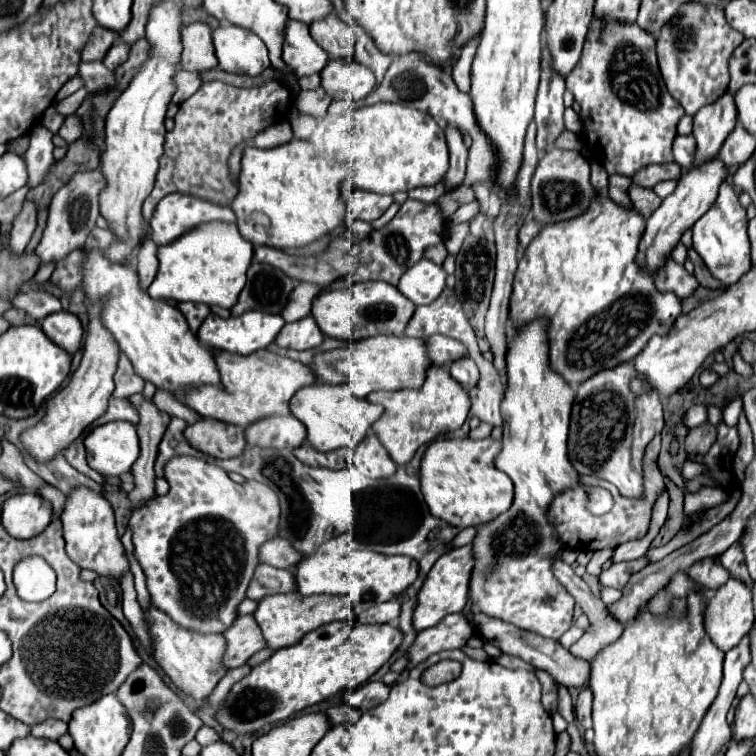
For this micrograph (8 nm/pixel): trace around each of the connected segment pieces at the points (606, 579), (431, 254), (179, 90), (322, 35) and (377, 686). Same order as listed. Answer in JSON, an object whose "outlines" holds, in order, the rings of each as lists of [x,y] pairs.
{"outlines":[[[[642,556],[638,560],[630,560],[630,562],[620,562],[620,564],[612,564],[608,570],[604,570],[600,574],[600,584],[602,586],[612,586],[612,588],[618,588],[622,590],[630,578],[630,574],[642,570],[644,566],[648,566],[648,558]]],[[[436,244],[436,246],[430,246],[426,252],[424,252],[424,258],[428,260],[434,260],[436,264],[442,264],[446,260],[446,246],[444,244]]],[[[180,70],[180,74],[176,74],[176,92],[174,92],[172,100],[174,100],[174,102],[182,102],[182,100],[190,98],[190,94],[196,92],[200,84],[202,84],[200,74]]],[[[336,12],[310,26],[310,36],[322,46],[330,58],[354,58],[354,32],[346,26]]],[[[372,680],[352,692],[346,694],[346,702],[354,708],[360,708],[360,710],[370,710],[378,704],[382,704],[390,694],[390,688],[384,684],[384,682],[378,682],[378,680]]]]}

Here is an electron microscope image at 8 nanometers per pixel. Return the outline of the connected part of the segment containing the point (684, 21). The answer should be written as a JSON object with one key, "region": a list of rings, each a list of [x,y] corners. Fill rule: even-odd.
{"region":[[[688,2],[686,6],[680,8],[678,18],[670,24],[664,26],[660,36],[658,36],[658,64],[662,78],[668,86],[668,92],[684,106],[688,116],[694,116],[702,106],[716,102],[726,90],[728,90],[728,58],[732,56],[732,50],[740,46],[744,36],[736,30],[732,30],[724,18],[724,10],[718,6],[702,6],[698,2]]]}

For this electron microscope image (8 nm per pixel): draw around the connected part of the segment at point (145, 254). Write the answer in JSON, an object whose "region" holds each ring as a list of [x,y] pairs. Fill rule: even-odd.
{"region":[[[148,238],[142,246],[140,246],[140,250],[138,250],[138,254],[136,254],[136,260],[138,260],[138,278],[140,278],[140,288],[142,290],[146,290],[150,284],[152,284],[152,280],[156,278],[156,270],[158,270],[158,258],[156,258],[156,250],[158,250],[158,246]]]}

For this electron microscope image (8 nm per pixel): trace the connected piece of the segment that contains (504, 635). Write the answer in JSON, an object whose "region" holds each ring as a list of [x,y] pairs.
{"region":[[[482,612],[474,614],[474,616],[472,616],[472,622],[474,622],[474,626],[478,628],[478,632],[480,632],[482,638],[494,642],[494,644],[496,644],[498,648],[502,648],[502,652],[506,652],[506,654],[518,656],[518,658],[522,658],[524,662],[532,664],[534,668],[540,668],[540,670],[550,672],[550,674],[552,674],[562,686],[566,686],[566,688],[570,688],[570,686],[582,688],[582,686],[588,682],[588,678],[590,678],[590,664],[588,664],[586,660],[574,658],[574,656],[572,656],[566,648],[562,648],[562,644],[556,642],[556,640],[548,640],[548,638],[542,638],[542,636],[538,636],[538,634],[520,630],[520,628],[516,628],[516,626],[512,626],[512,624],[506,624],[506,622],[502,622],[502,620],[490,618],[490,616],[482,614]]]}

